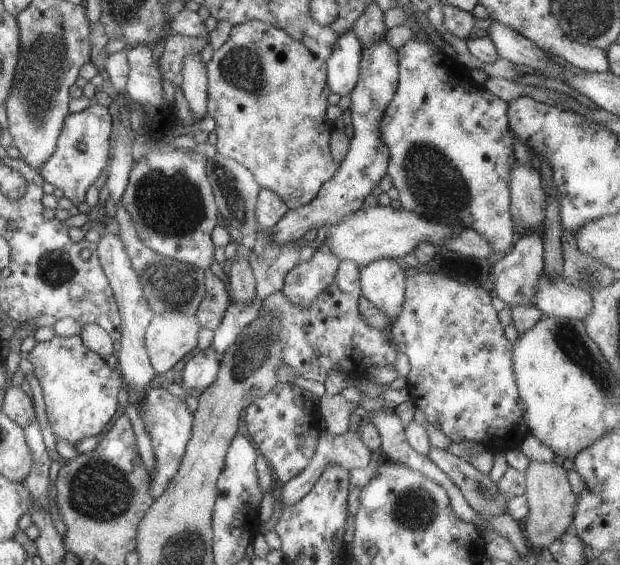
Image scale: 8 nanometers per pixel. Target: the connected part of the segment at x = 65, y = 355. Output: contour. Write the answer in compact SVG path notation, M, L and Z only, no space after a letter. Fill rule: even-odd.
M80 335L55 336L48 342L36 342L28 359L40 381L46 413L55 437L75 445L82 439L99 435L117 413L117 393L123 387L119 367L109 367L100 355L85 345Z

